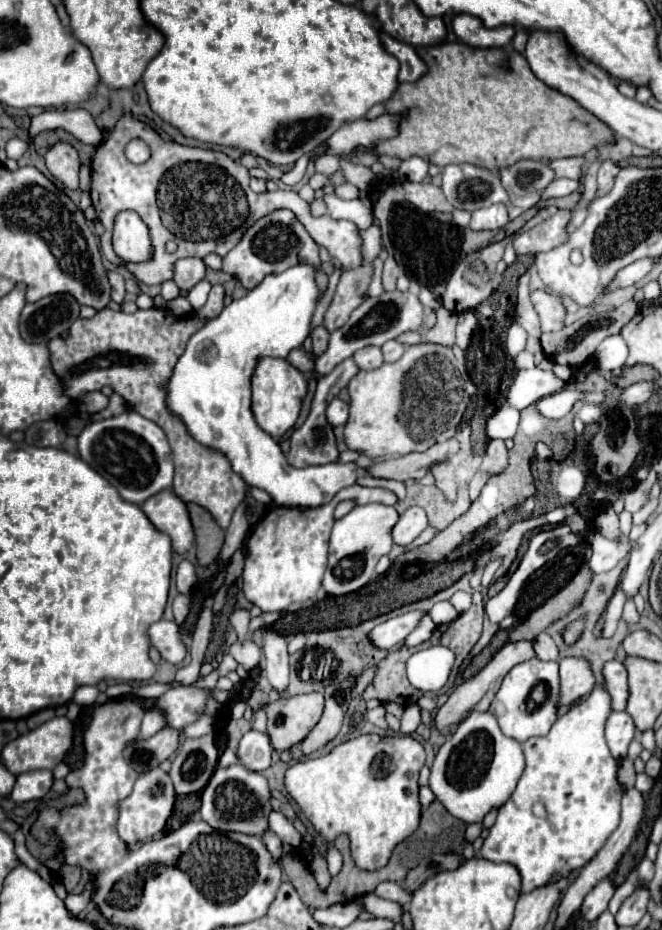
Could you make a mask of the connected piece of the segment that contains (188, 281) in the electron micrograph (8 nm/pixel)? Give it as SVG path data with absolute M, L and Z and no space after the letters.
M195 257L179 259L173 271L175 271L173 275L175 285L181 289L181 293L187 293L195 283L199 283L205 277L205 263L203 259L195 259Z

